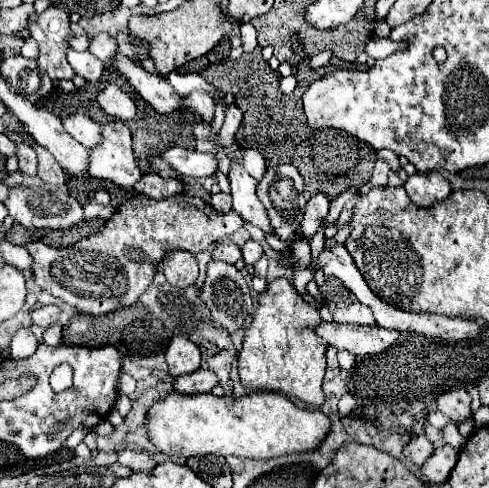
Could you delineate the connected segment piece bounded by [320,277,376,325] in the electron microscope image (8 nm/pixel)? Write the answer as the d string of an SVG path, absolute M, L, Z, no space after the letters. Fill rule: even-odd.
M328 277L324 285L320 285L320 293L324 295L336 323L360 323L360 325L376 323L372 311L360 301L356 301L356 297L342 285L340 279Z

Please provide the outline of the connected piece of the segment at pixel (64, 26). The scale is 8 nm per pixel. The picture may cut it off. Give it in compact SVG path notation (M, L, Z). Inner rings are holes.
M52 5L44 13L32 15L28 21L30 37L36 39L40 47L38 67L46 71L52 81L74 77L74 71L66 59L66 51L70 47L68 39L72 37L68 25L70 17L58 5Z

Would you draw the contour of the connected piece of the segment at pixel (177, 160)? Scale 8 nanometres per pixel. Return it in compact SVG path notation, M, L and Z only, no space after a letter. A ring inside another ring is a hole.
M172 147L162 153L162 161L174 169L178 169L186 177L210 177L218 171L218 161L214 153L188 151L184 147Z

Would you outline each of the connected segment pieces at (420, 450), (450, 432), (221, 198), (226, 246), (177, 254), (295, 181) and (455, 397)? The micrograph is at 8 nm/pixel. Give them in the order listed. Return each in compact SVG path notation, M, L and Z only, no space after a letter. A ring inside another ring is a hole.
M416 435L416 439L412 439L406 447L404 447L404 455L408 459L412 459L416 465L424 465L424 461L434 453L432 443L428 441L426 435Z
M454 423L446 425L442 431L444 431L444 441L446 441L448 445L452 445L454 449L460 449L460 447L464 445L464 441L466 441L466 439L458 433L458 427L456 427Z
M212 195L210 205L220 213L228 213L232 209L232 197L230 195Z
M222 243L212 251L212 257L220 259L220 261L226 261L226 263L236 263L238 259L242 259L242 251L234 243Z
M172 251L162 263L162 271L170 285L188 287L194 285L198 279L198 261L190 251Z
M290 163L268 167L258 183L256 195L266 207L274 235L282 241L290 239L300 225L300 217L306 205L304 181L298 169Z
M456 387L450 393L440 393L436 397L436 409L444 415L448 415L450 419L464 419L472 415L470 409L470 395L466 393L466 389Z

